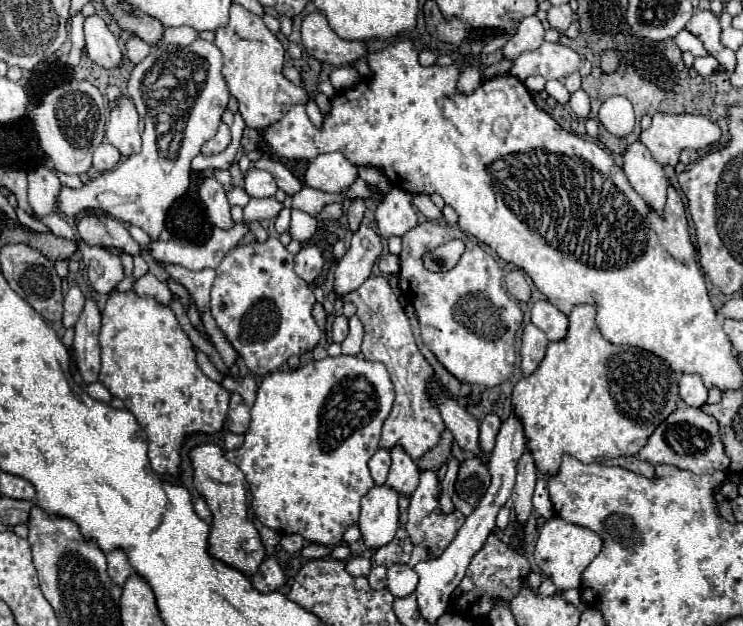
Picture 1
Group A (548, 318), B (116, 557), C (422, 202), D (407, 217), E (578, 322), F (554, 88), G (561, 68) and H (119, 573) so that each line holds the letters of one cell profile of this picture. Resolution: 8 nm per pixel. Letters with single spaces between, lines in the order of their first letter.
A
B H
C
D
E
F
G

